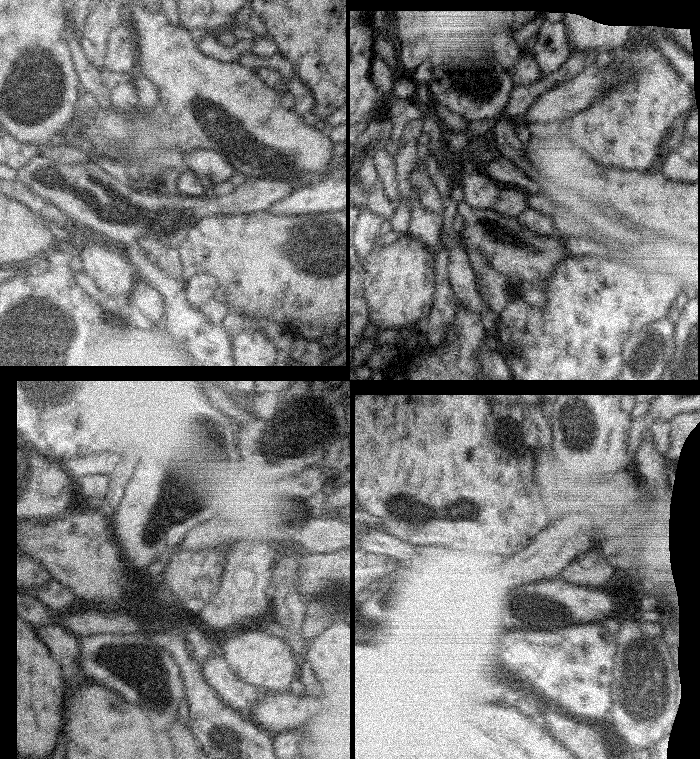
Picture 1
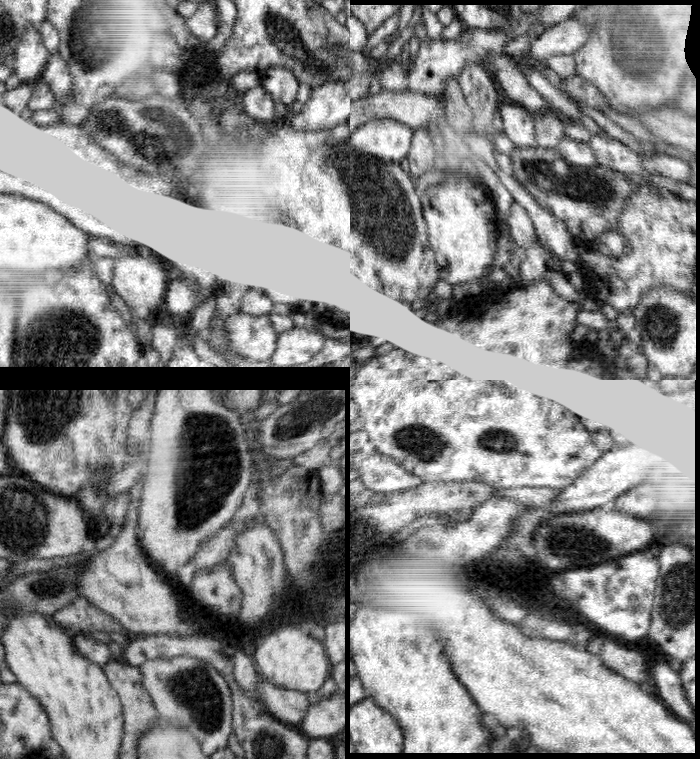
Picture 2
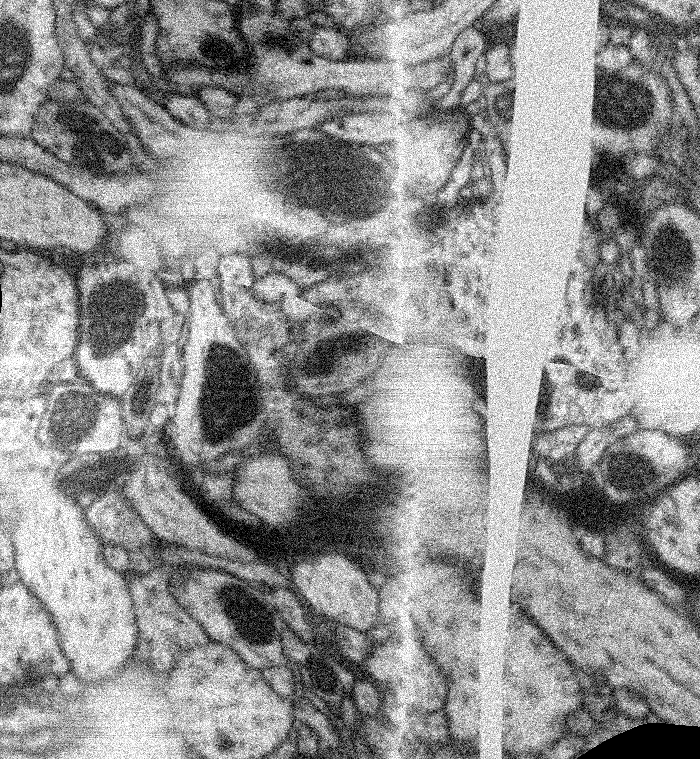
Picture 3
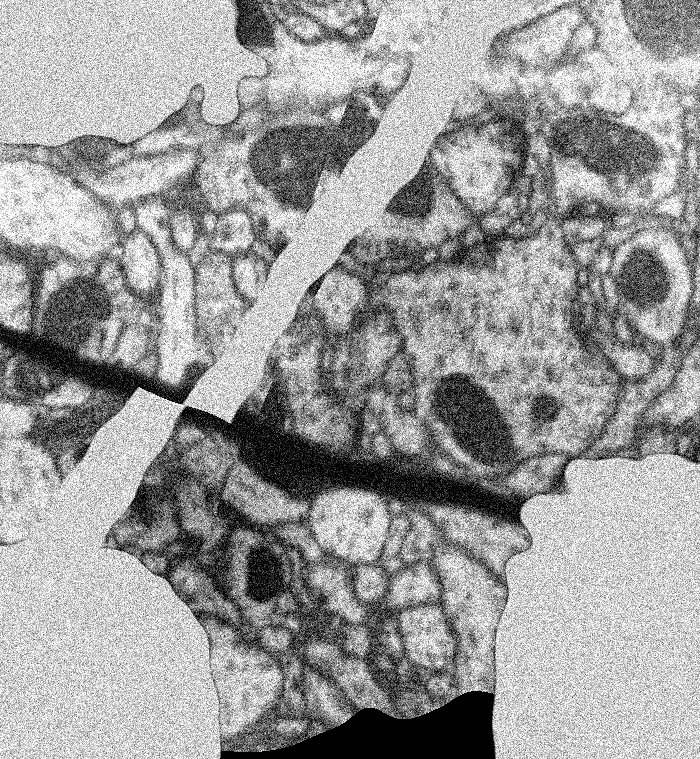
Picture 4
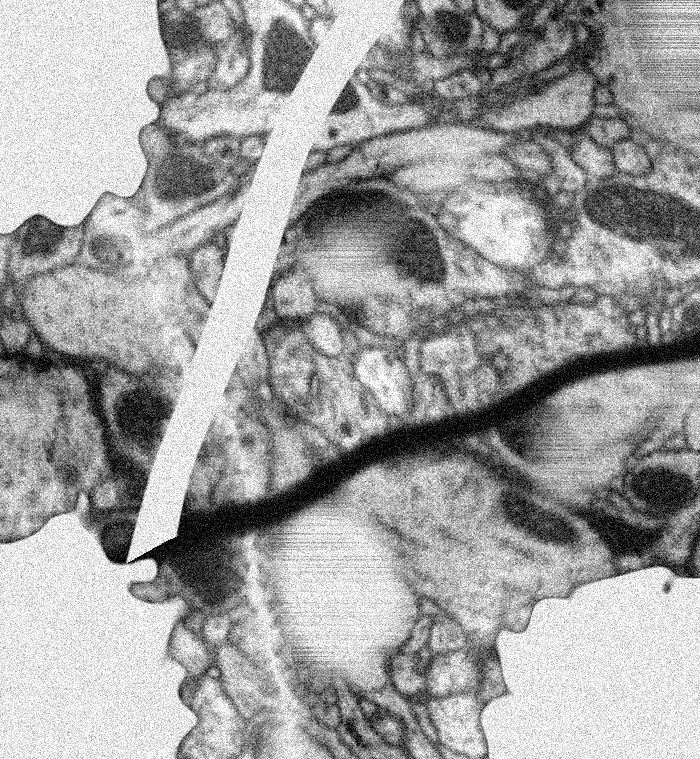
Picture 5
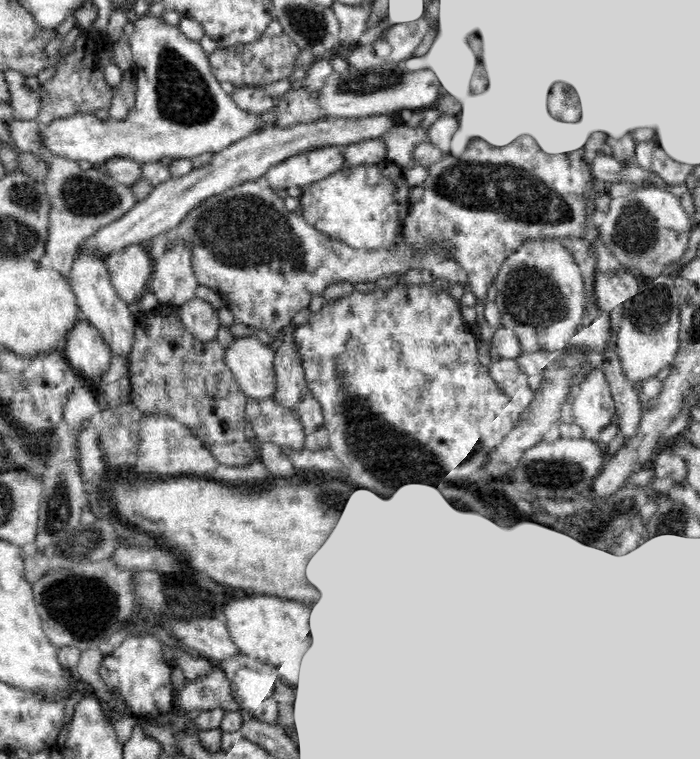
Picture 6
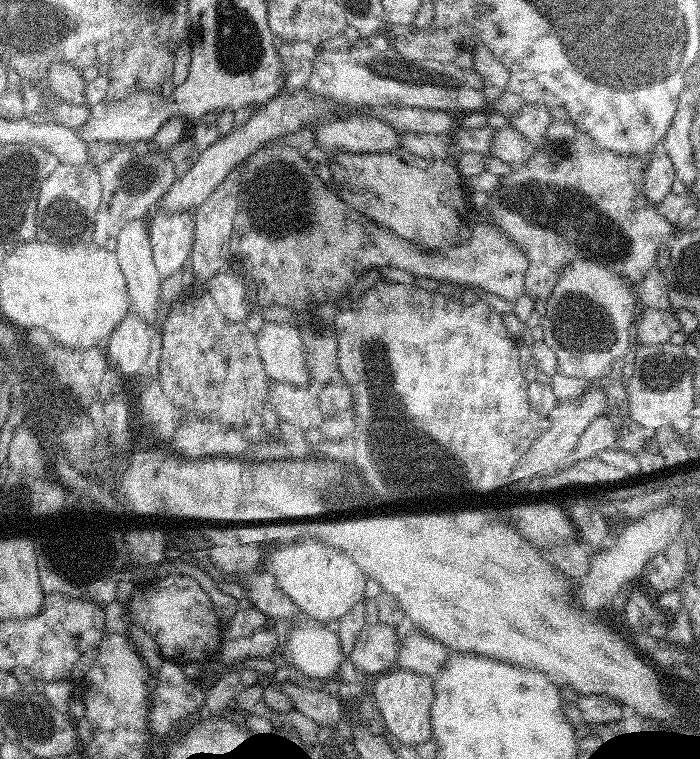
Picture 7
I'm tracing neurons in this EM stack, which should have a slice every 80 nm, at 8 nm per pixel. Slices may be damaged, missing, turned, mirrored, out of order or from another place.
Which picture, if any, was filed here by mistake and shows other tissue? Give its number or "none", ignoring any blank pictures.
none

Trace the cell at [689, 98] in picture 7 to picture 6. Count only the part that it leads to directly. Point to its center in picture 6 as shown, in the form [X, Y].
[623, 146]

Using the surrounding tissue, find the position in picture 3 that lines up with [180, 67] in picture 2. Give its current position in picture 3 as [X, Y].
[91, 74]

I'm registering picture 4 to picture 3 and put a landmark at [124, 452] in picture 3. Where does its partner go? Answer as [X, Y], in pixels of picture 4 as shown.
[99, 403]

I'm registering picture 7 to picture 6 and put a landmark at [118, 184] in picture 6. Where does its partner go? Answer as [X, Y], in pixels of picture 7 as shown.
[168, 153]

